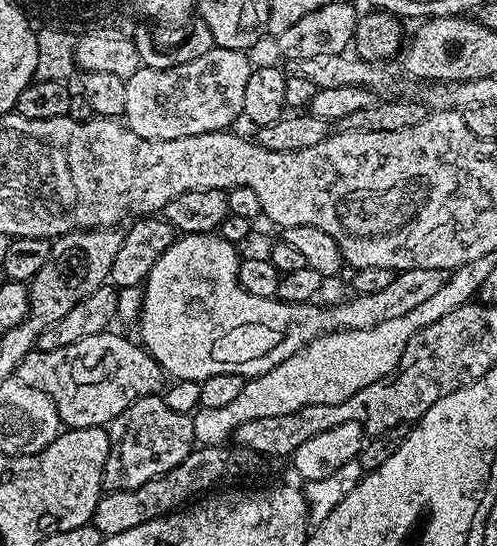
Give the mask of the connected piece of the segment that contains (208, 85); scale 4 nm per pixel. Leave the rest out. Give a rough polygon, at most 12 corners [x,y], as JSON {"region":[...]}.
{"region":[[214,47],[126,79],[142,139],[222,133],[241,120],[249,54]]}

